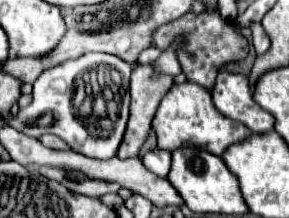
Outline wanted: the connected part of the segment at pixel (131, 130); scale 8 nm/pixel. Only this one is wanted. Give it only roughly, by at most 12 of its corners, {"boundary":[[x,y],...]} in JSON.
{"boundary":[[131,74],[131,116],[117,156],[137,156],[173,76]]}

